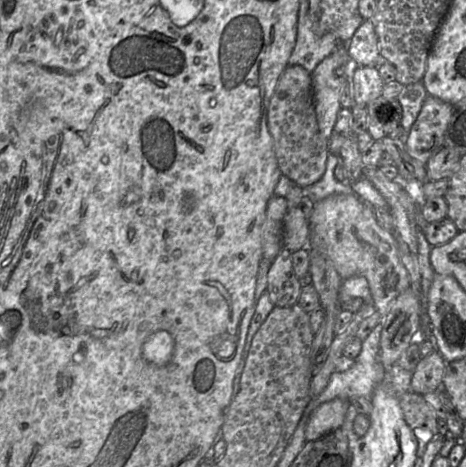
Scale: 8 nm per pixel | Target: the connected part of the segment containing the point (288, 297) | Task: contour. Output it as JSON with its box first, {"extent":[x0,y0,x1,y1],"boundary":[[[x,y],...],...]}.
{"extent":[267,248,302,307],"boundary":[[[283,248],[272,262],[268,273],[267,290],[271,301],[277,307],[297,304],[301,294],[302,281],[294,272],[291,253]]]}

